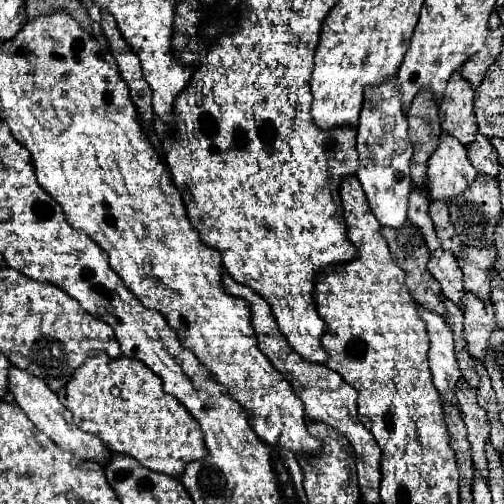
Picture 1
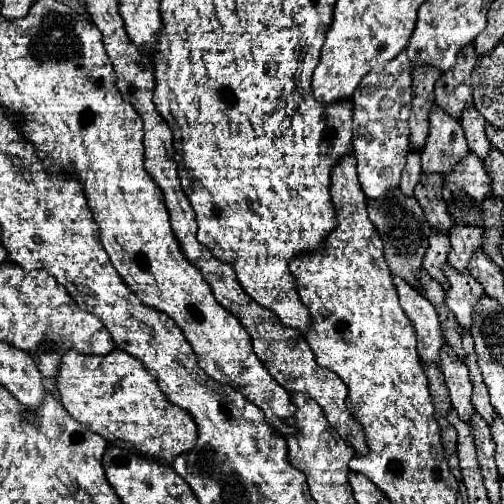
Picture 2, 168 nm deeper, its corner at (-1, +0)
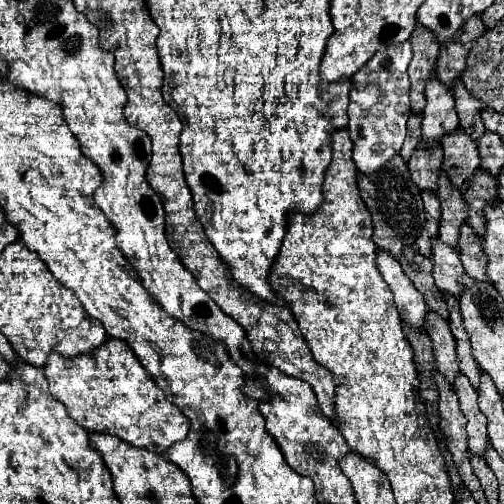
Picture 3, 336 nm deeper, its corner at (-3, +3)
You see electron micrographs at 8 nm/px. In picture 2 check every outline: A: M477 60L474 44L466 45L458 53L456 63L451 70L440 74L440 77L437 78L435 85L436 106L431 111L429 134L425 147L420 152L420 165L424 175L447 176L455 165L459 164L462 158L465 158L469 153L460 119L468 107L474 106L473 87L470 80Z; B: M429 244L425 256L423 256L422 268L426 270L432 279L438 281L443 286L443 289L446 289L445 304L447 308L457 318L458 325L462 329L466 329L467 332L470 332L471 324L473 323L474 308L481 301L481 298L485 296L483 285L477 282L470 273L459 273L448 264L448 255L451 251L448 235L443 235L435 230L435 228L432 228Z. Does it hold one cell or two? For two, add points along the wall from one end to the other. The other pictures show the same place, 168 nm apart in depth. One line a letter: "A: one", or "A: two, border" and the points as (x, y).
A: two, border (436, 106), (448, 114), (459, 121)
B: two, border (447, 264), (443, 267), (449, 285), (447, 290)

